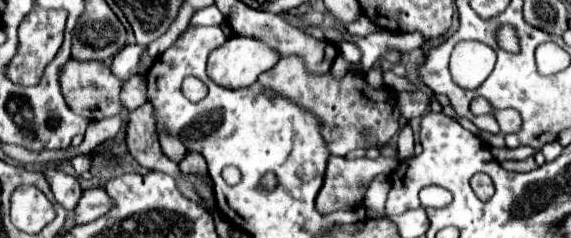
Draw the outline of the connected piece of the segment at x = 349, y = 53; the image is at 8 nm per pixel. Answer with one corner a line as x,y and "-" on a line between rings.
338,44
338,52
340,52
340,56
344,58
344,60
348,60
348,62
360,62
360,50
354,46
354,44

